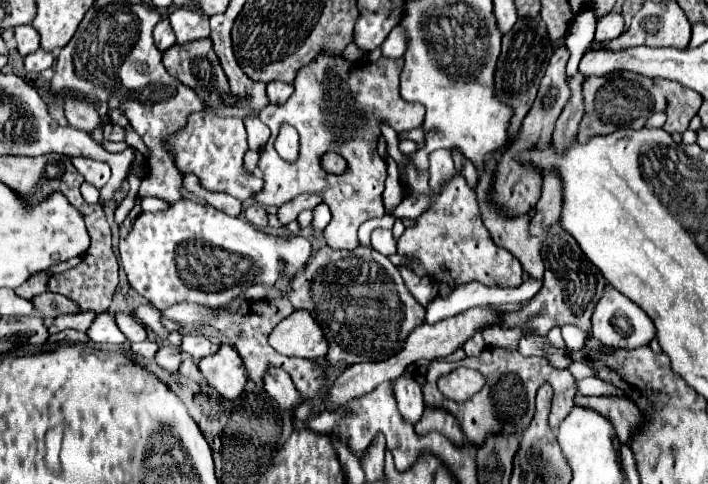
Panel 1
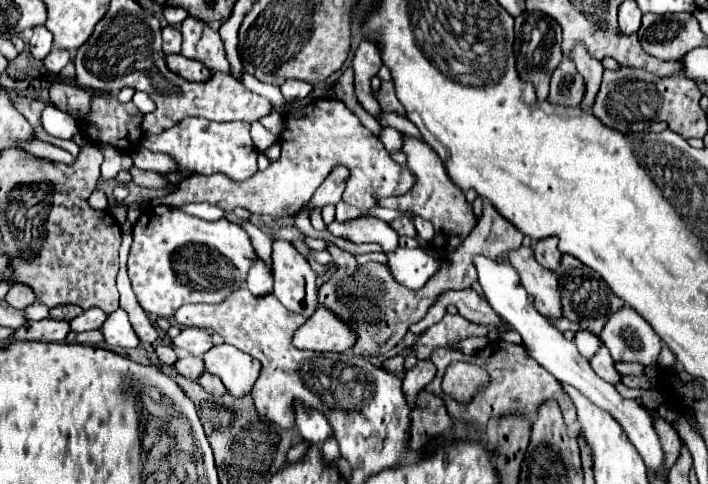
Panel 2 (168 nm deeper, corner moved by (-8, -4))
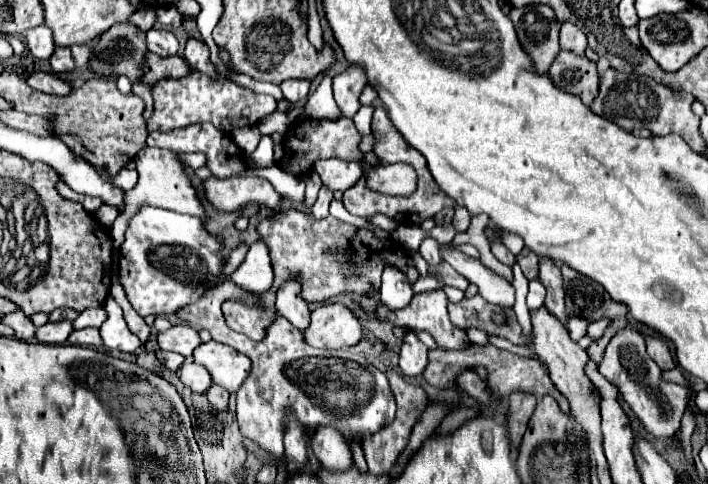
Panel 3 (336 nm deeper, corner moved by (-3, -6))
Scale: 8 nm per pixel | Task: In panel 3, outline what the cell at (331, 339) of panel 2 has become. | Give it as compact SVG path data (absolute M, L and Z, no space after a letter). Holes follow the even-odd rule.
M343 303L319 305L311 311L311 325L305 331L305 341L319 349L341 349L361 341L361 323L355 313Z

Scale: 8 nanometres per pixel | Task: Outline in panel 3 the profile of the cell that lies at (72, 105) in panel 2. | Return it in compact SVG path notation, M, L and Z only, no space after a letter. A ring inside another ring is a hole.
M47 71L29 73L27 85L41 91L41 93L53 93L53 95L65 95L71 91L67 81L63 81L57 73L47 73Z

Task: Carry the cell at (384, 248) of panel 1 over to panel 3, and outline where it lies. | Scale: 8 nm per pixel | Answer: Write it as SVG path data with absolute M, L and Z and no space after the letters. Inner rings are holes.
M257 241L249 247L249 253L247 253L245 261L231 275L231 279L237 287L253 291L253 293L261 293L261 291L267 291L271 287L273 269L265 243Z

